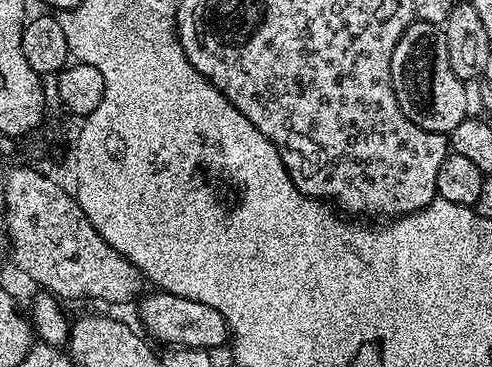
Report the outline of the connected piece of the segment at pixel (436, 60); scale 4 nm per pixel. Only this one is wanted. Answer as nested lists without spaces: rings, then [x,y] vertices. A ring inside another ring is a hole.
[[[415,19],[408,30],[404,30],[400,42],[396,42],[396,50],[392,50],[390,73],[396,102],[400,102],[400,110],[404,110],[406,117],[416,126],[429,132],[448,134],[466,119],[467,85],[452,74],[446,33],[439,25]]]

